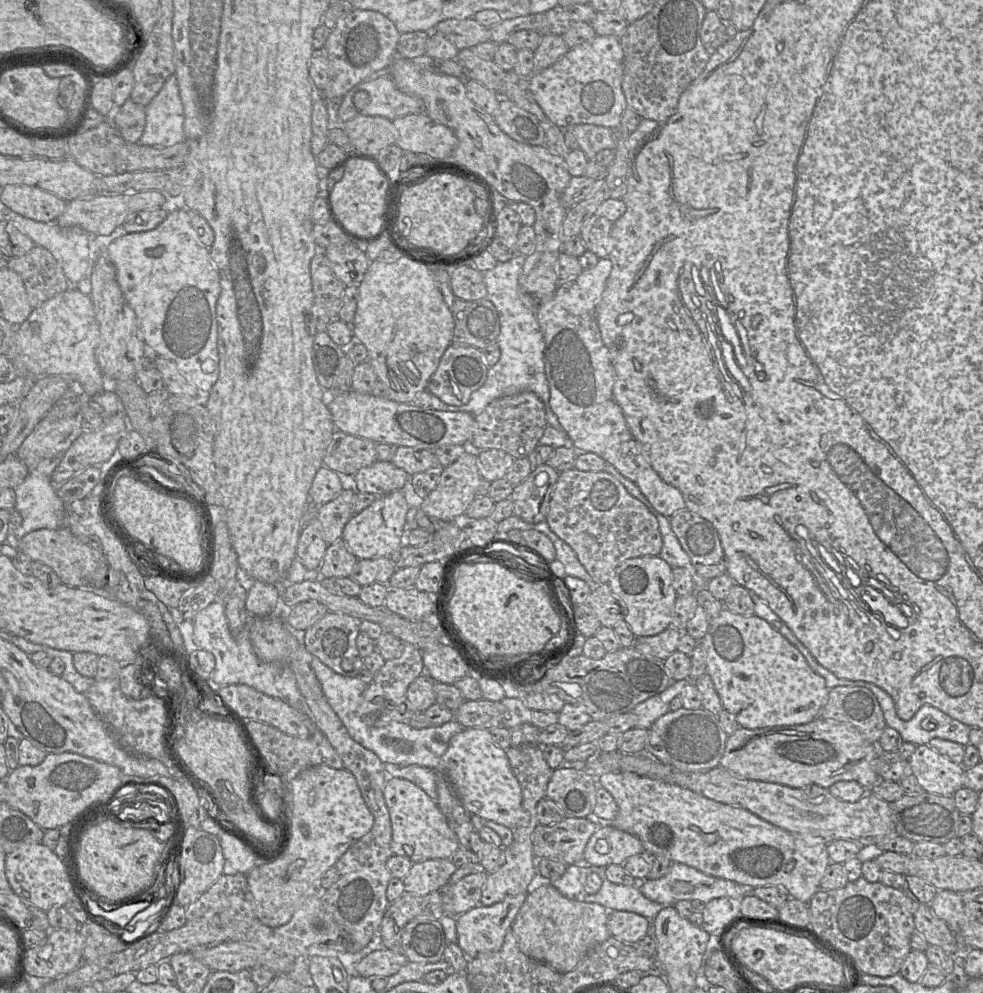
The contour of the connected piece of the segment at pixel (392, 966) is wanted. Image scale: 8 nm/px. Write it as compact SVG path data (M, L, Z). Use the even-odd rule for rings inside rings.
M384 946L382 949L365 954L356 965L356 970L364 977L390 977L407 962L408 959L401 951L392 951Z

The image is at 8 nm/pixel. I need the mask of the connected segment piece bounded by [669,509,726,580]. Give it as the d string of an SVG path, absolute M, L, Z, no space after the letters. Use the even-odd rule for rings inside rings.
M687 509L669 518L681 547L697 573L707 580L726 573L726 557L715 527Z

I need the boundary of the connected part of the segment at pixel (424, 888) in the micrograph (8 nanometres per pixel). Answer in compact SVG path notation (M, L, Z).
M429 859L414 863L402 879L408 893L426 895L445 887L458 868L449 859Z

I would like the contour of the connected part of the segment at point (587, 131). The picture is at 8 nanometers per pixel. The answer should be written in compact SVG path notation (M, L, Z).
M577 124L571 127L579 148L586 154L588 160L595 160L598 152L604 149L616 149L611 129L594 124Z

